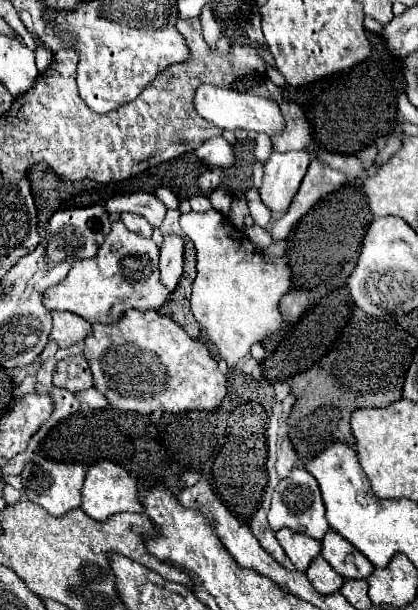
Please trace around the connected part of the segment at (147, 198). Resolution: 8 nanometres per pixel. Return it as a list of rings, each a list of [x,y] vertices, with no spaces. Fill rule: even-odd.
[[[132,193],[122,197],[112,197],[106,203],[110,213],[136,213],[142,215],[150,225],[160,225],[166,215],[166,205],[154,193]]]

